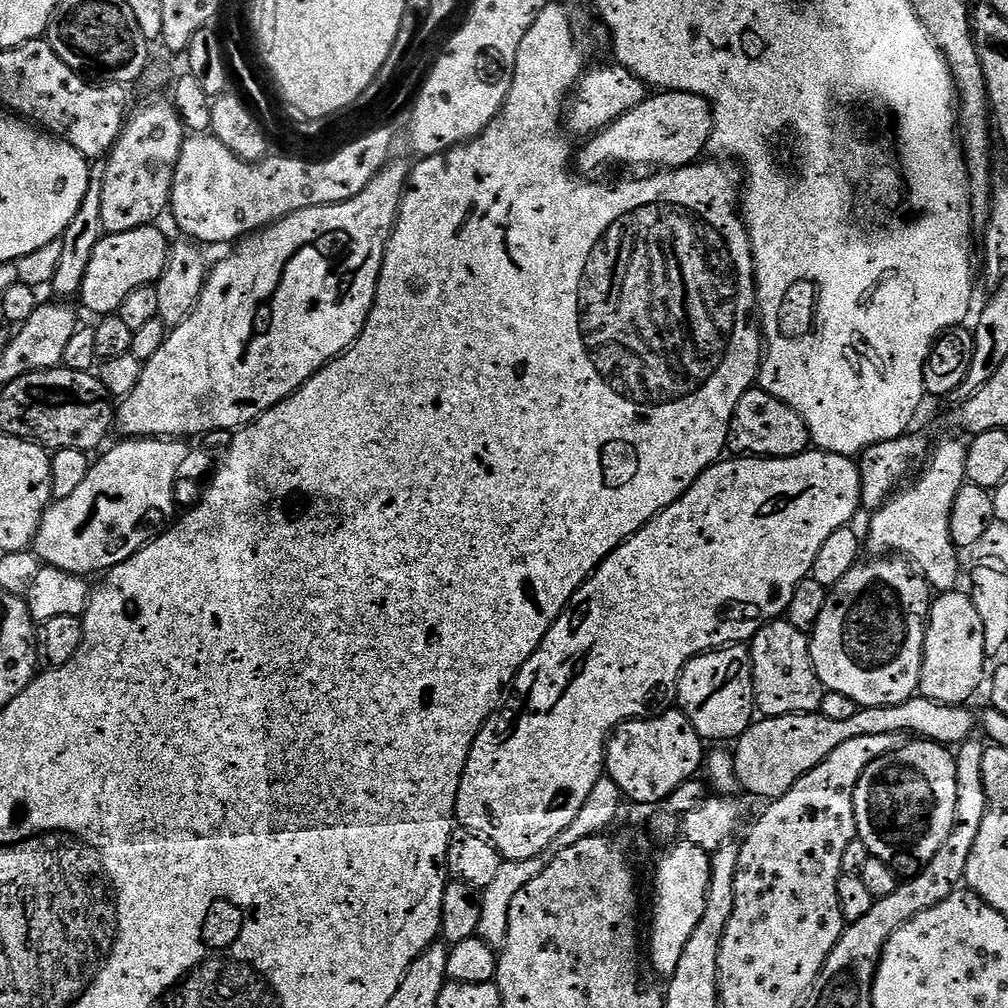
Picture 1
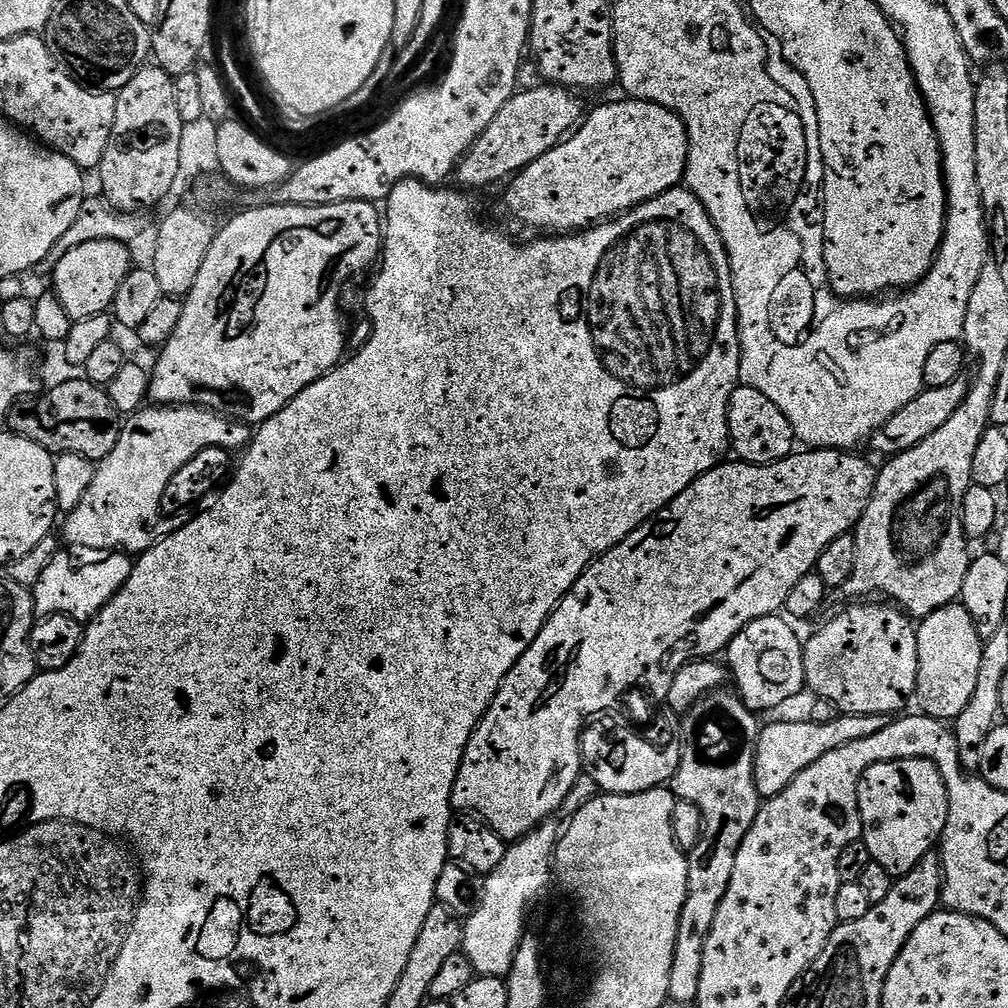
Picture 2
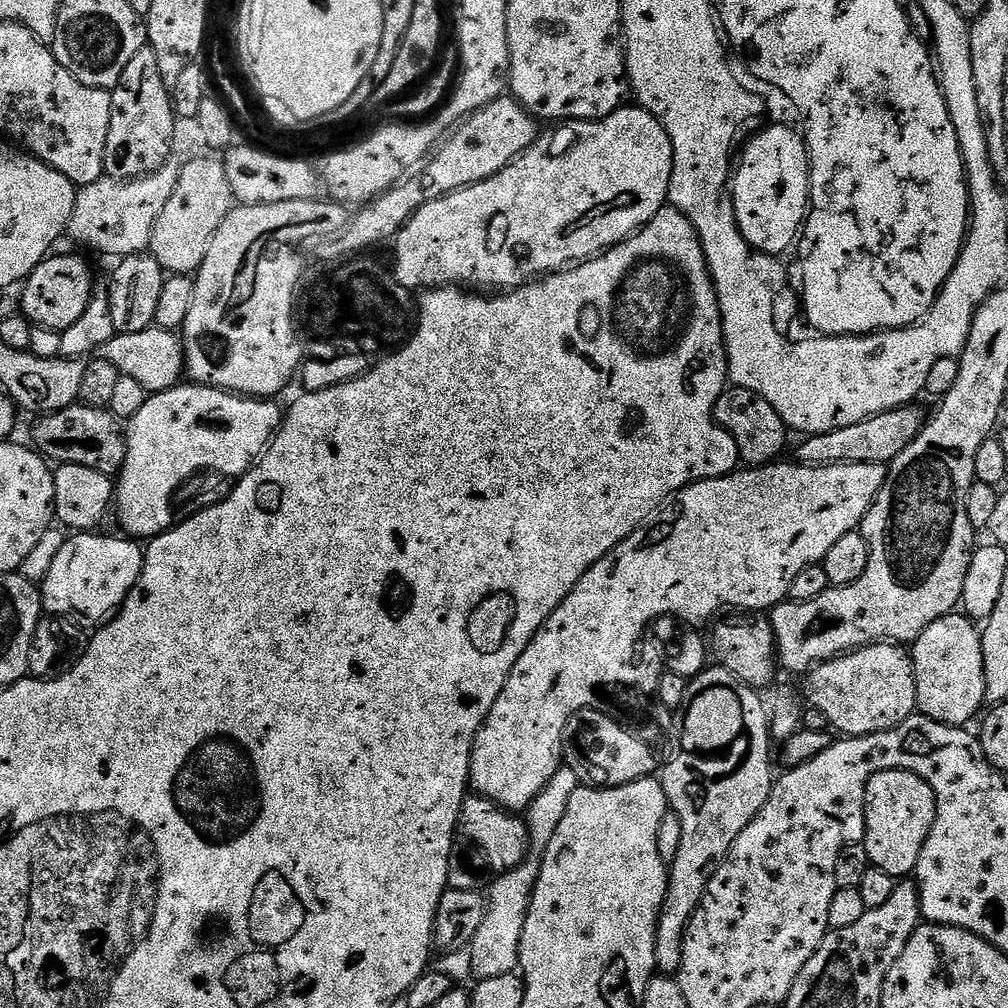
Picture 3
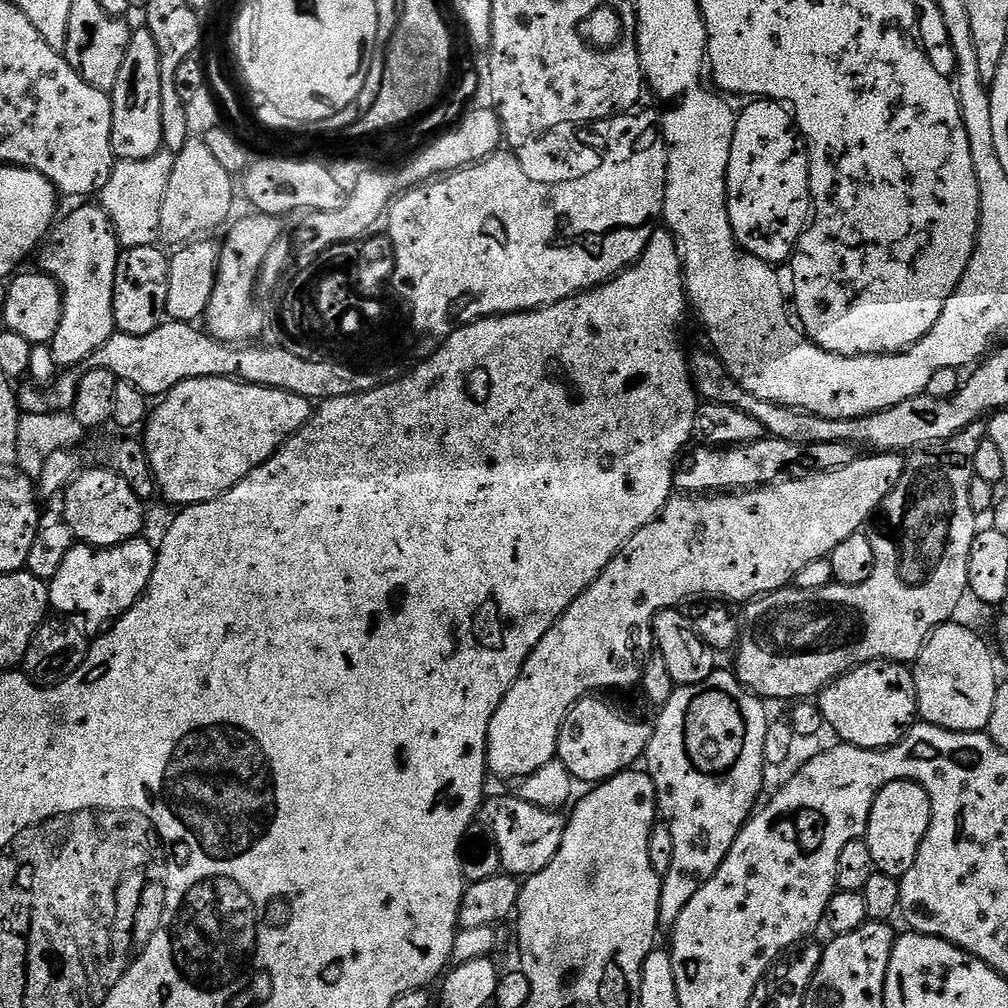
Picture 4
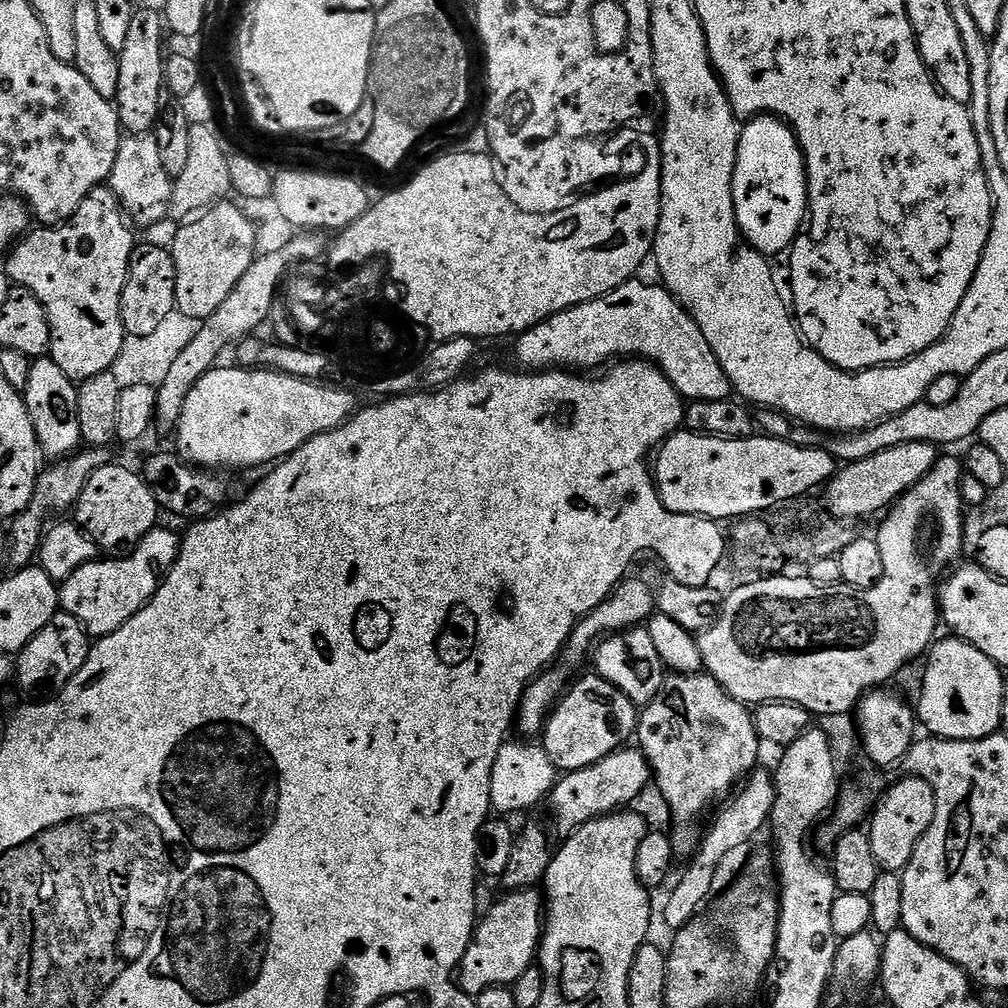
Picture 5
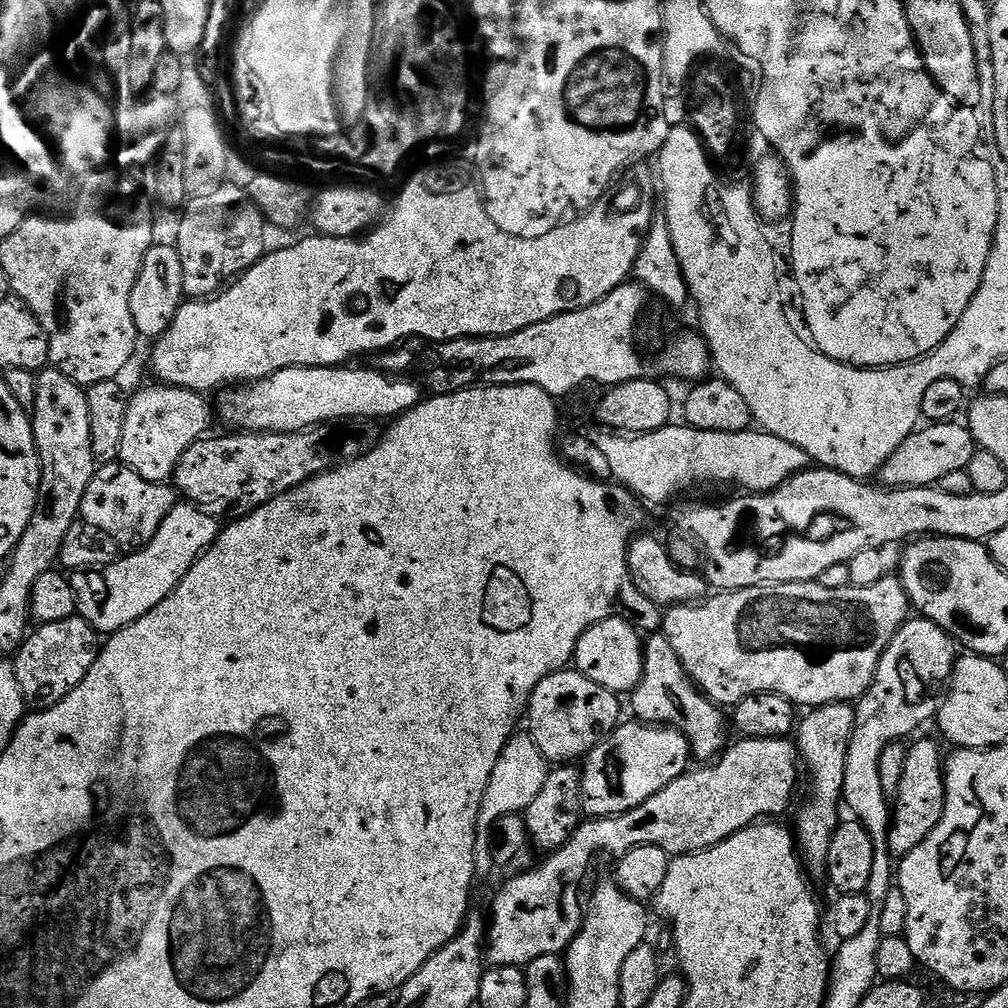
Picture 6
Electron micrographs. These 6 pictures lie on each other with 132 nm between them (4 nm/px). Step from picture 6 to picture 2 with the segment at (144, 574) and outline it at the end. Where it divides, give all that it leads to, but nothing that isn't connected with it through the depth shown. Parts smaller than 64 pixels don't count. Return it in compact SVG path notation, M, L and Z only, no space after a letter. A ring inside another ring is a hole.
M61 550L52 559L50 566L42 570L42 578L38 578L35 588L31 589L35 615L43 618L54 614L66 614L81 622L94 619L106 606L106 602L110 602L110 598L118 594L126 578L130 578L133 563L133 557L129 553L119 550Z

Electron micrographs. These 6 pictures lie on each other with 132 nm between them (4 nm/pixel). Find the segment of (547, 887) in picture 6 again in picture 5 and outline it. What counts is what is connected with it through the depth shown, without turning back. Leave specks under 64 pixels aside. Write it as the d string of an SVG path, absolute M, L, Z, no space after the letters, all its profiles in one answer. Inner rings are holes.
M522 888L509 891L484 917L479 917L472 933L472 941L468 943L466 954L458 969L458 983L465 994L475 998L487 988L506 988L515 984L528 968L533 967L540 950L542 935L542 917L546 912L546 901L536 888Z

